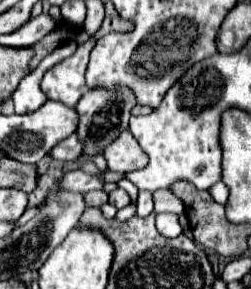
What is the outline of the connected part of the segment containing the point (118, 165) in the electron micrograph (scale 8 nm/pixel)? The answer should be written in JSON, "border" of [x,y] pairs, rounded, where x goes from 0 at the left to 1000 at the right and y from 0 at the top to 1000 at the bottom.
{"border":[[[514,450],[482,457],[474,478],[442,491],[410,533],[426,554],[426,581],[442,595],[506,602],[522,588],[554,588],[586,574],[586,533],[562,519],[562,505],[546,498],[546,484]]]}

